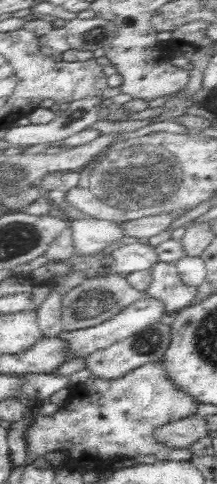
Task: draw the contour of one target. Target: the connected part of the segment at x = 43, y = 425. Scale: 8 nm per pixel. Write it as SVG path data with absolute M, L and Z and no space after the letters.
M159 361L146 363L126 372L124 376L116 380L104 380L92 375L85 383L78 383L69 391L69 396L62 407L50 416L37 415L29 423L27 464L41 458L43 454L55 451L66 452L68 458L78 459L78 454L84 452L86 456L94 456L100 460L123 456L124 458L136 459L137 457L154 455L158 461L190 461L195 454L194 448L172 449L168 448L154 439L154 430L159 426L188 418L196 414L199 402L194 397L176 389L174 383L166 371L162 371L162 363Z

